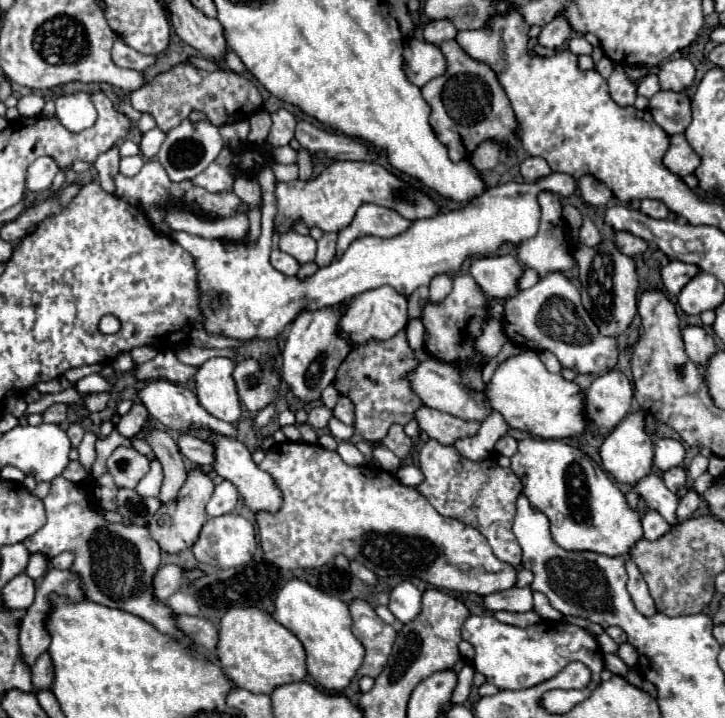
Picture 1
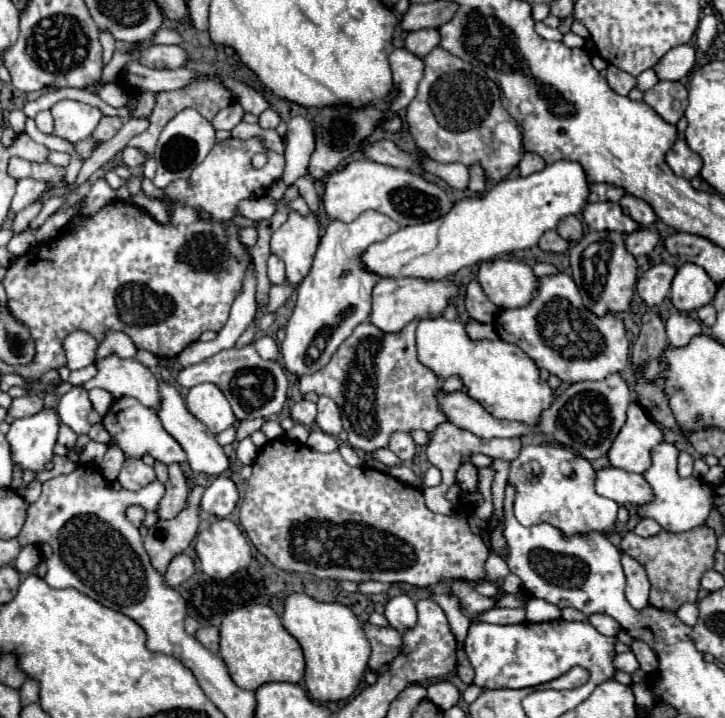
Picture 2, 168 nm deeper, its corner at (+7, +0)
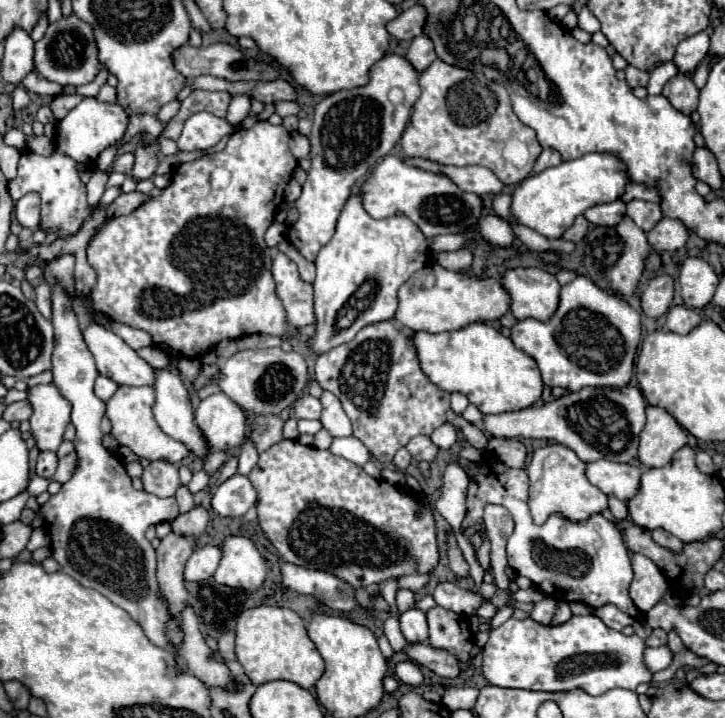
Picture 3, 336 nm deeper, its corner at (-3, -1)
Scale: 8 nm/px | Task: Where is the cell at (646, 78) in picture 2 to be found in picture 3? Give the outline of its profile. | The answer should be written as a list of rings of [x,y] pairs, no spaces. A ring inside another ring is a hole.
[[[666,62],[666,64],[660,64],[658,68],[654,68],[652,72],[650,72],[650,82],[648,82],[648,94],[660,94],[662,92],[662,88],[664,88],[664,84],[672,78],[672,76],[676,76],[678,74],[678,70],[676,70],[676,66],[672,64],[672,62]]]

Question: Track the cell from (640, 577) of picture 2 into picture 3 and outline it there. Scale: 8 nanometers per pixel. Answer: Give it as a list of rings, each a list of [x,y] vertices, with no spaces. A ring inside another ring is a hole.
[[[642,554],[632,556],[632,568],[634,580],[630,586],[630,598],[642,612],[648,612],[668,592],[666,578],[662,576],[660,568]]]

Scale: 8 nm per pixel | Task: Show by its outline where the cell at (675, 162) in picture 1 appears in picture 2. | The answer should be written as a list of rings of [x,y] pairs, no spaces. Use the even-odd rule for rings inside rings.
[[[678,139],[678,141],[674,143],[674,147],[672,147],[672,149],[668,151],[668,155],[666,155],[666,163],[670,165],[670,169],[672,169],[676,175],[680,175],[680,177],[684,177],[684,179],[696,177],[696,175],[700,173],[700,169],[702,169],[702,159],[700,159],[700,155],[694,153],[694,151],[686,145],[684,139]]]

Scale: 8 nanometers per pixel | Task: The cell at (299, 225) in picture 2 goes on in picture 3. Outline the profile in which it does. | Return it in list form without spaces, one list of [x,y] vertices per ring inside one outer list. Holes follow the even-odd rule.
[[[398,54],[384,56],[370,70],[370,80],[366,86],[340,90],[326,96],[314,110],[314,126],[310,134],[310,172],[302,186],[302,196],[296,200],[300,218],[288,228],[288,242],[310,262],[316,260],[322,246],[330,242],[336,230],[338,216],[346,200],[354,194],[360,178],[366,178],[378,160],[392,150],[392,146],[402,138],[402,132],[410,120],[410,110],[420,96],[418,70]],[[400,88],[404,100],[392,104],[388,92]]]

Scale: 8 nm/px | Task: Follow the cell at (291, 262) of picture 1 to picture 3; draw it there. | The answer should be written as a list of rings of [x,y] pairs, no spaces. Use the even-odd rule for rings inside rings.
[[[278,252],[278,256],[274,258],[272,276],[276,282],[276,294],[286,308],[288,322],[296,328],[314,324],[312,286],[300,280],[296,264],[282,252]]]

